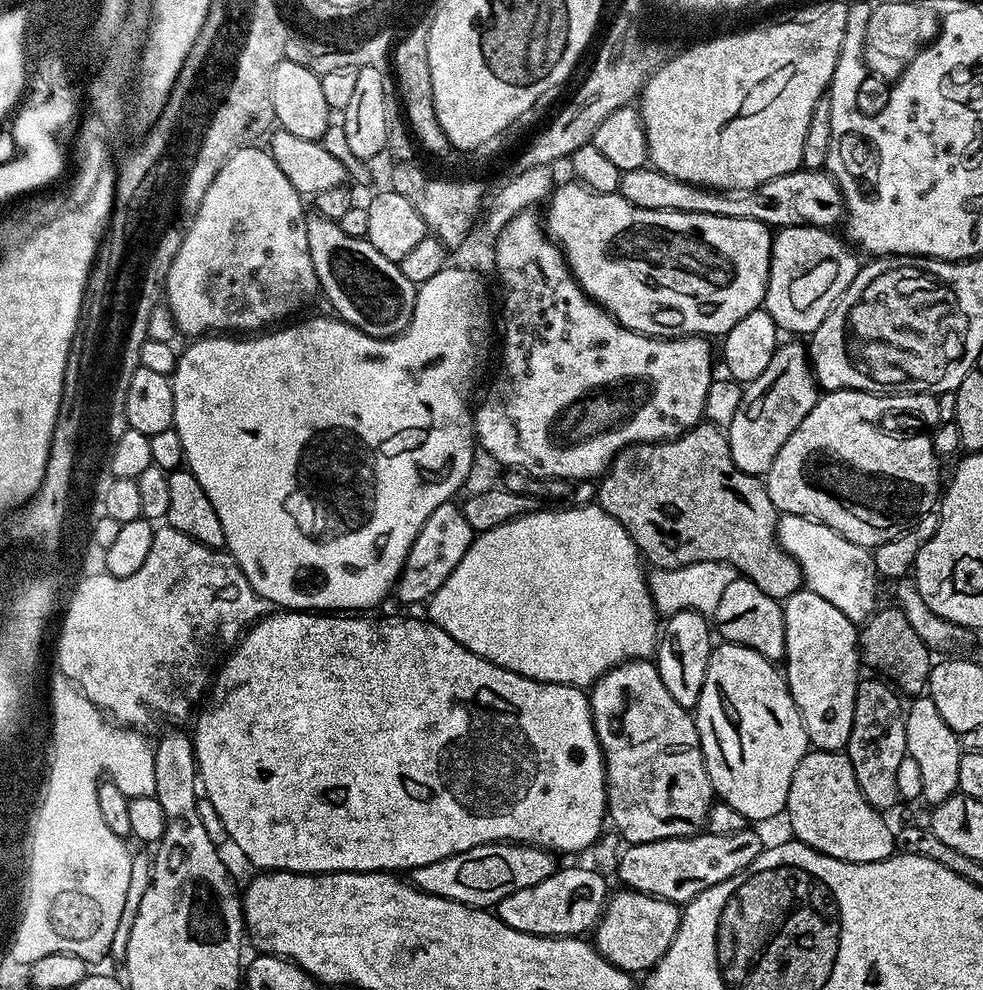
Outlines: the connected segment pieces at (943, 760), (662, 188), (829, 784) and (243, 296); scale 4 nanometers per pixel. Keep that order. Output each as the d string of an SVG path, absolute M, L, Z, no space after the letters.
M921 694L907 705L905 724L905 746L907 755L918 762L922 773L922 797L935 806L958 792L958 762L960 761L961 737L950 726L946 726L938 706L926 694Z
M651 166L628 171L620 177L619 192L642 209L666 209L676 212L710 213L726 218L750 218L767 224L773 230L781 228L827 228L835 229L846 213L842 190L827 170L803 166L790 174L762 182L750 190L722 192L686 183L673 176L662 174Z
M805 751L802 762L796 764L794 778L788 787L787 811L791 835L830 858L865 864L893 855L893 829L888 829L887 822L880 817L883 816L881 809L871 805L863 796L854 766L843 751Z
M260 146L240 148L229 156L226 163L220 165L214 182L210 182L210 190L206 190L206 198L202 198L198 210L191 217L192 225L189 226L188 232L186 228L183 233L180 249L176 257L172 259L168 277L162 281L166 306L174 318L177 333L184 335L185 332L188 338L199 338L205 334L256 334L269 326L276 326L287 321L292 308L302 307L308 299L311 301L317 295L318 285L314 274L314 262L310 262L310 246L308 245L308 216L306 211L304 212L303 202L300 201L303 200L301 193L297 192L290 178L286 178L286 174L278 170L278 162L274 162L271 151L264 149L263 152L262 149L256 147Z

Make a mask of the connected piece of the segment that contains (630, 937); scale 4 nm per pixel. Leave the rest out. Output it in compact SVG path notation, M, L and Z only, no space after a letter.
M631 890L613 891L604 906L604 913L594 929L594 947L614 966L629 974L647 973L670 950L674 934L678 934L681 905Z

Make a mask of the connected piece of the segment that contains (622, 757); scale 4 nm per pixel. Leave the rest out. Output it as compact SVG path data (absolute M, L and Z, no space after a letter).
M641 658L639 660L625 660L616 668L611 668L601 680L597 680L590 689L592 702L592 721L596 737L600 743L600 749L604 751L604 774L608 778L608 811L607 819L620 831L625 845L641 844L642 842L658 842L666 838L682 838L683 836L697 835L708 823L708 812L714 803L714 789L708 771L704 765L704 755L700 749L700 731L696 729L696 721L689 709L678 706L674 702L670 690L666 690L666 682L658 674L655 663L651 659Z

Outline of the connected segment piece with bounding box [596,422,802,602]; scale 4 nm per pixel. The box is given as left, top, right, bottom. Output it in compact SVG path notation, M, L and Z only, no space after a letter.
M711 422L698 423L673 440L630 444L623 448L612 459L608 471L599 477L596 500L598 507L628 531L652 568L681 568L694 562L713 560L731 564L741 577L754 582L762 594L770 594L775 600L783 602L801 591L798 562L776 537L778 513L774 502L770 502L767 483L734 466L727 435Z

